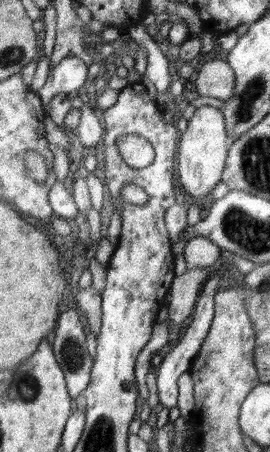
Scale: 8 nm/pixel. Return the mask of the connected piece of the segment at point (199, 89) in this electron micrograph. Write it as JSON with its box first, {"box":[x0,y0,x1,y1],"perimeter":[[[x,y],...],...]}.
{"box":[193,60,236,102],"perimeter":[[[224,60],[206,62],[193,83],[194,95],[216,97],[224,102],[234,95],[236,89],[235,73]]]}

